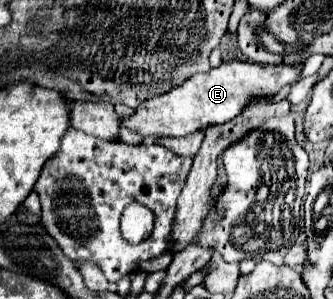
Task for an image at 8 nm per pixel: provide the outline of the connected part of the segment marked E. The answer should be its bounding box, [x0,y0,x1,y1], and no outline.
[119,60,301,138]

